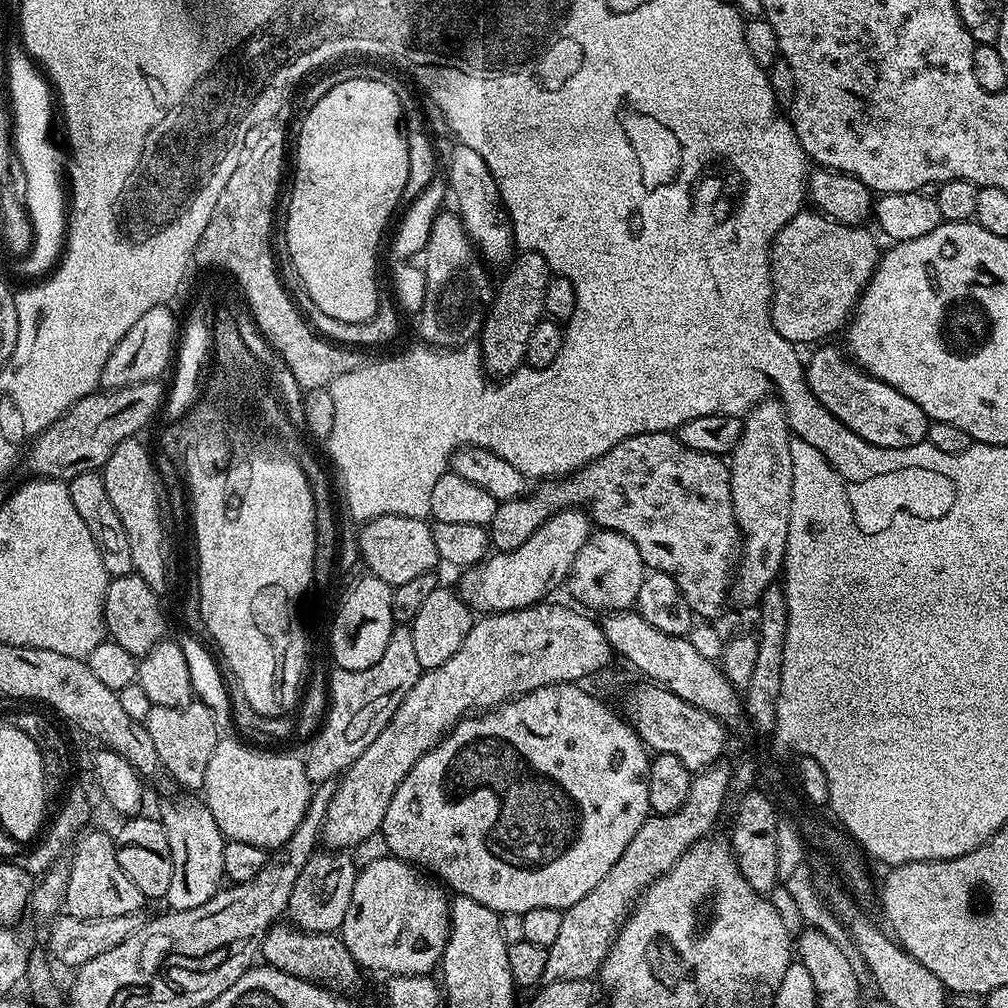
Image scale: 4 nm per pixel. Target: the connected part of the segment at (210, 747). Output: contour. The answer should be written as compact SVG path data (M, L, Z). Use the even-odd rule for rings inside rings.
M196 698L190 706L181 708L154 704L142 723L154 742L154 754L158 754L160 768L168 771L174 783L189 788L192 791L189 793L199 793L206 782L206 766L210 766L210 754L214 754L216 745L222 739L215 725L214 714Z

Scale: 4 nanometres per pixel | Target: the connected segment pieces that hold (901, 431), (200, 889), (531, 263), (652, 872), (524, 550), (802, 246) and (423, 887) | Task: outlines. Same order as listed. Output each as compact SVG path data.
M828 346L817 347L817 352L812 357L807 357L806 375L814 398L818 398L818 402L822 402L822 406L826 406L826 410L830 410L834 418L854 430L858 438L874 446L905 448L927 441L930 421L922 406L918 406L918 402L910 402L910 398L894 390L894 386L853 366L841 349L840 353L836 348L824 347Z
M196 798L188 799L192 800L170 801L162 815L166 842L170 842L170 858L174 862L174 875L170 877L170 890L166 897L167 907L173 912L194 910L194 906L210 902L226 880L222 866L226 837L218 822L214 822L214 814L210 814L207 804Z
M521 251L508 270L504 281L501 284L499 281L495 289L492 307L484 317L484 326L478 337L483 367L496 378L511 377L525 363L524 355L530 334L534 334L534 326L538 326L538 322L546 316L546 286L554 275L546 258L542 258L542 254L537 252Z
M724 762L711 764L709 768L695 773L690 782L690 794L686 794L686 802L674 814L649 815L648 820L642 822L642 826L638 826L638 834L634 834L634 838L630 838L630 846L626 846L626 850L622 850L618 862L614 862L614 866L610 866L610 871L603 876L602 882L598 882L598 886L594 886L594 890L590 890L590 894L586 894L586 898L578 898L578 902L574 902L574 906L563 909L562 926L555 936L554 942L548 948L543 983L549 984L563 980L592 980L599 973L614 938L620 933L620 927L623 926L632 907L636 905L640 894L645 892L659 876L670 871L674 862L678 862L678 858L682 858L682 854L686 854L686 850L690 850L690 846L694 846L694 842L705 839L711 833L708 831L715 826L716 819L719 818L720 811L723 810L724 803L728 800L728 792L730 793L732 788L732 773L733 769L727 768Z
M567 508L565 512L557 512L538 530L534 530L534 534L530 534L530 538L526 542L522 542L522 546L518 546L518 550L496 552L481 560L475 568L467 569L461 575L464 577L461 578L460 585L458 585L460 597L465 600L469 608L480 614L515 612L517 608L528 608L531 604L541 603L547 597L544 595L551 588L556 588L559 584L561 587L567 581L568 573L574 566L574 558L578 558L578 550L582 550L589 535L590 516L587 511Z
M801 210L794 214L794 218L790 218L790 222L786 222L786 226L782 226L782 230L778 230L778 234L772 239L770 253L772 325L774 330L778 330L778 334L782 334L782 338L797 346L815 345L827 341L824 340L827 336L834 335L839 328L841 331L847 325L882 255L882 248L876 245L875 238L866 229L864 226L832 220L815 210Z
M383 855L357 871L350 906L338 935L361 969L373 968L392 976L429 975L431 968L443 961L446 950L449 893L415 864Z

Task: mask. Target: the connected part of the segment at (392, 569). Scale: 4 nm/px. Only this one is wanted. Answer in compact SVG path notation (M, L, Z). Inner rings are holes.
M380 516L367 521L360 532L360 556L371 575L382 578L382 582L393 586L411 582L418 574L433 571L441 563L438 550L434 547L432 524L427 519L409 516Z

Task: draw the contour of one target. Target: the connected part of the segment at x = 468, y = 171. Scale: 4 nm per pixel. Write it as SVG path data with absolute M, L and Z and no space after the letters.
M456 146L452 152L452 161L449 162L448 170L446 170L446 177L451 195L453 197L456 195L457 206L455 207L458 209L458 215L464 221L477 253L489 265L504 263L507 265L514 256L512 225L508 222L500 224L500 216L502 220L500 191L496 185L496 179L490 174L490 166L486 166L482 154L478 154L478 150Z

